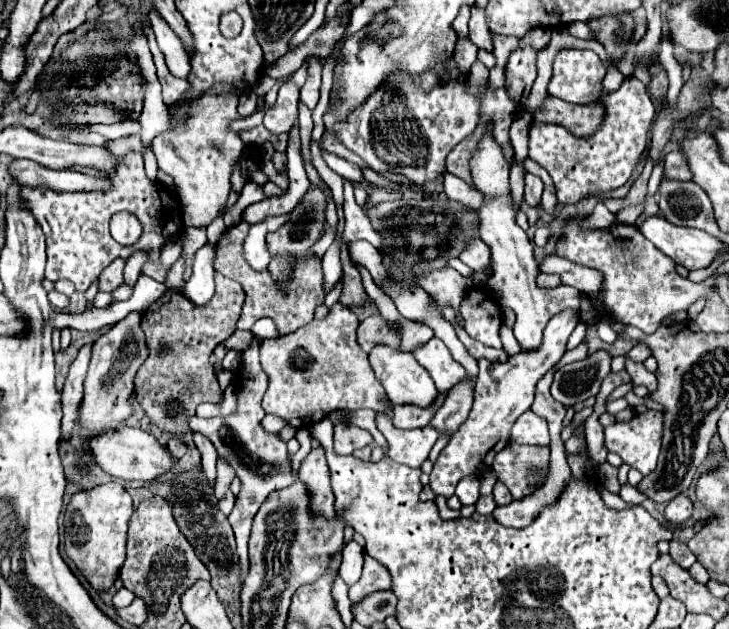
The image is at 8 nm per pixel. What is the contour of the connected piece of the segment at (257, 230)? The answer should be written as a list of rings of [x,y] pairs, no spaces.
[[[281,215],[281,217],[269,217],[265,219],[263,223],[257,223],[257,225],[251,225],[249,229],[249,235],[245,239],[245,259],[249,261],[249,265],[257,271],[263,271],[267,269],[269,261],[271,261],[271,255],[265,247],[265,235],[269,231],[275,231],[279,229],[289,217],[287,215]]]

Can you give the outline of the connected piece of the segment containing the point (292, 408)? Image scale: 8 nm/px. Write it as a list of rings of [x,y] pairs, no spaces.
[[[335,303],[323,319],[277,339],[261,339],[261,367],[269,377],[265,413],[285,419],[295,429],[309,429],[337,409],[383,411],[387,395],[373,375],[367,353],[357,345],[357,325],[357,313]]]

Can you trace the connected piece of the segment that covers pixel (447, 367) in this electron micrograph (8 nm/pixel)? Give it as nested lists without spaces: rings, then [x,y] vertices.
[[[437,337],[413,349],[413,357],[417,359],[419,365],[423,365],[429,371],[429,375],[433,377],[433,383],[441,393],[447,393],[455,383],[467,377],[465,369],[457,361],[453,361],[449,349]]]

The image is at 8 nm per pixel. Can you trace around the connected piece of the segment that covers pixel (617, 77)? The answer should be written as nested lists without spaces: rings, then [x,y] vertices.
[[[615,67],[607,69],[607,75],[605,75],[605,79],[603,79],[603,93],[613,93],[613,91],[617,91],[617,89],[621,87],[623,79],[625,79],[623,73],[617,71]]]

